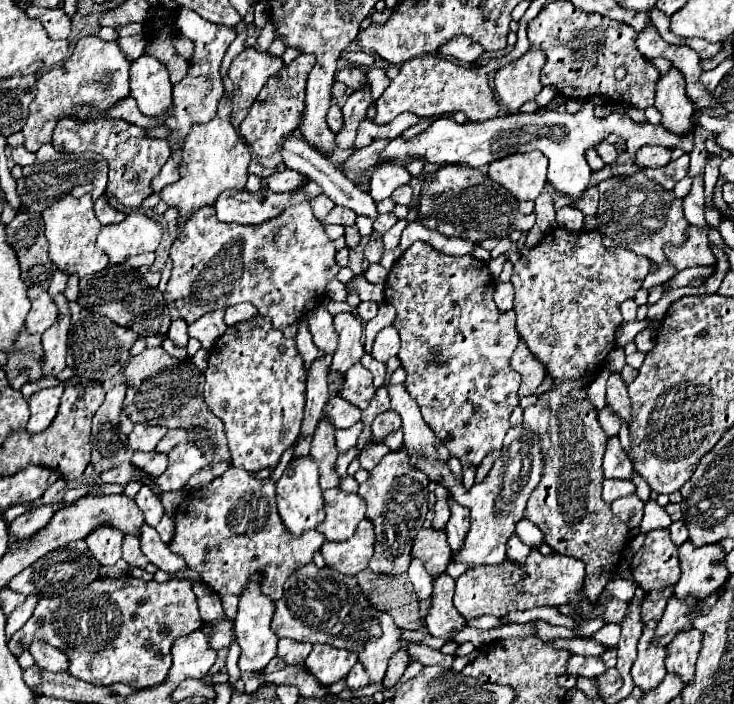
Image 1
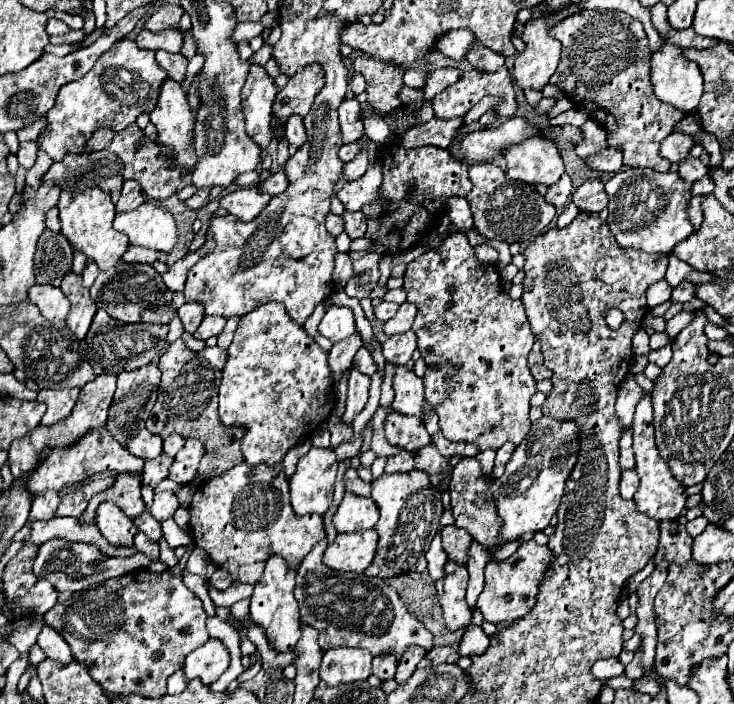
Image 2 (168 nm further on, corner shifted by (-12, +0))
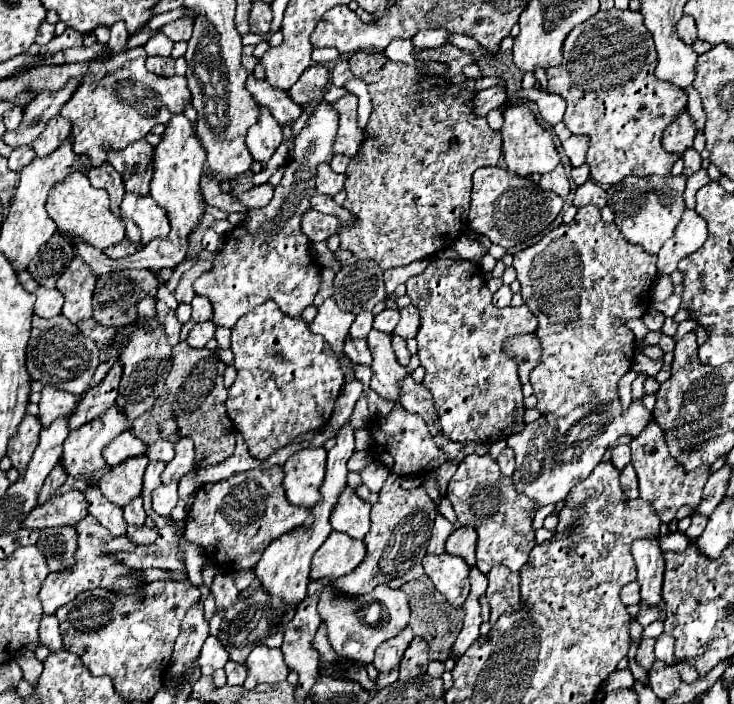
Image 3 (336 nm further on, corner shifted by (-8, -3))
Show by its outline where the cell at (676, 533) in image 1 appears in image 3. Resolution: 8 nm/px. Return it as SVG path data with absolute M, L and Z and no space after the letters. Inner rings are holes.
M692 516L692 524L690 524L690 528L686 530L686 536L688 536L690 540L696 540L696 538L704 532L706 522L708 522L708 518L704 518L704 516Z

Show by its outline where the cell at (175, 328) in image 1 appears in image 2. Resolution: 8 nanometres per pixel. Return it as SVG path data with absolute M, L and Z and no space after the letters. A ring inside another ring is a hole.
M186 303L186 305L182 305L182 307L178 309L178 313L180 313L180 319L182 319L184 329L186 329L188 333L194 333L194 331L198 329L198 325L202 323L204 315L206 315L202 303Z

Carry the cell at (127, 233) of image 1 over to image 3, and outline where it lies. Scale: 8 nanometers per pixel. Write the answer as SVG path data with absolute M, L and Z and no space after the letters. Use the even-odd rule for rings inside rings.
M126 194L120 206L120 218L132 220L140 228L142 246L160 236L168 236L170 232L170 224L164 208L160 208L150 194L148 196Z

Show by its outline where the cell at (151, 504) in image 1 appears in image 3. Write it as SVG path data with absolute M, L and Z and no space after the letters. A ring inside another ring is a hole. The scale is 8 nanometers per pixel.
M162 484L160 488L156 488L152 492L152 508L156 514L170 516L170 512L176 506L176 500L178 500L176 488L178 488L178 484L166 484L166 486Z

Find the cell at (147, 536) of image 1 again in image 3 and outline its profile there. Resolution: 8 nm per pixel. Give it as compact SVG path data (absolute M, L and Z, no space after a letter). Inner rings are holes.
M138 496L136 500L132 500L126 508L124 508L124 520L128 522L128 524L136 524L136 526L140 526L140 524L146 524L146 512L144 512L144 508L142 508L142 498Z

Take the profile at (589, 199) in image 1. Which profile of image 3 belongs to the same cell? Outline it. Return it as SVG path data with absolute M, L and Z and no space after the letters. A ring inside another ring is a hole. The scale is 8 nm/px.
M592 180L584 182L574 192L574 206L576 208L582 208L586 204L594 204L598 208L604 208L606 206L606 192L604 192L604 188L600 184L592 182Z

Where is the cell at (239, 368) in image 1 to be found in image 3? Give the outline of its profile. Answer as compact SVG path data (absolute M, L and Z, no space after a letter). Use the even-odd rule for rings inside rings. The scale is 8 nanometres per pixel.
M268 300L236 322L232 328L232 352L236 380L228 388L226 412L236 430L242 434L252 458L264 462L290 440L310 430L318 430L330 420L334 402L344 382L344 374L336 362L334 352L326 348L324 338L312 334L302 318L290 318L288 314L280 312L276 302Z

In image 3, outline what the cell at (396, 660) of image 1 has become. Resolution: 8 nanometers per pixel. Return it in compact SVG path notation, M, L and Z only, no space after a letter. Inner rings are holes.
M414 638L400 662L400 680L408 680L414 676L422 676L426 674L426 666L428 666L428 646L422 638Z

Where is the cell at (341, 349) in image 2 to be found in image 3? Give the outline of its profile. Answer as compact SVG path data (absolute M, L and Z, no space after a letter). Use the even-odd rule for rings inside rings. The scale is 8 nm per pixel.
M362 312L360 316L356 316L352 328L350 328L350 336L352 340L358 340L358 338L366 338L368 332L372 330L372 312Z

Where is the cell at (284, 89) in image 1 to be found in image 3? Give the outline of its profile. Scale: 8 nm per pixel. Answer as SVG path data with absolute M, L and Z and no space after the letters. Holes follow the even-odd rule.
M314 64L302 72L298 82L288 90L288 96L296 100L302 108L306 108L310 102L322 98L326 92L326 82L328 82L328 68Z

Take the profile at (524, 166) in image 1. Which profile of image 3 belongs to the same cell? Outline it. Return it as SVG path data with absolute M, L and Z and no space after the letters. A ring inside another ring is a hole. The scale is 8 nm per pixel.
M518 104L518 106L508 106L504 110L504 126L502 126L502 154L504 154L504 160L506 160L506 166L510 172L514 172L516 176L522 176L522 178L528 178L532 174L548 174L552 172L558 164L560 164L560 156L554 148L554 142L552 142L552 134L546 132L534 118L532 110L524 104Z

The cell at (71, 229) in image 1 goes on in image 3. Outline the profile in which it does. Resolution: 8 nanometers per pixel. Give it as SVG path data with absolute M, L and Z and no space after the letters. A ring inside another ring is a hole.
M74 172L74 174L66 176L64 182L56 184L56 188L48 196L46 210L60 230L70 232L72 236L84 240L86 244L92 244L94 248L102 250L102 248L120 244L126 238L124 222L110 212L108 192L102 188L94 188L90 184L88 176L82 172Z

